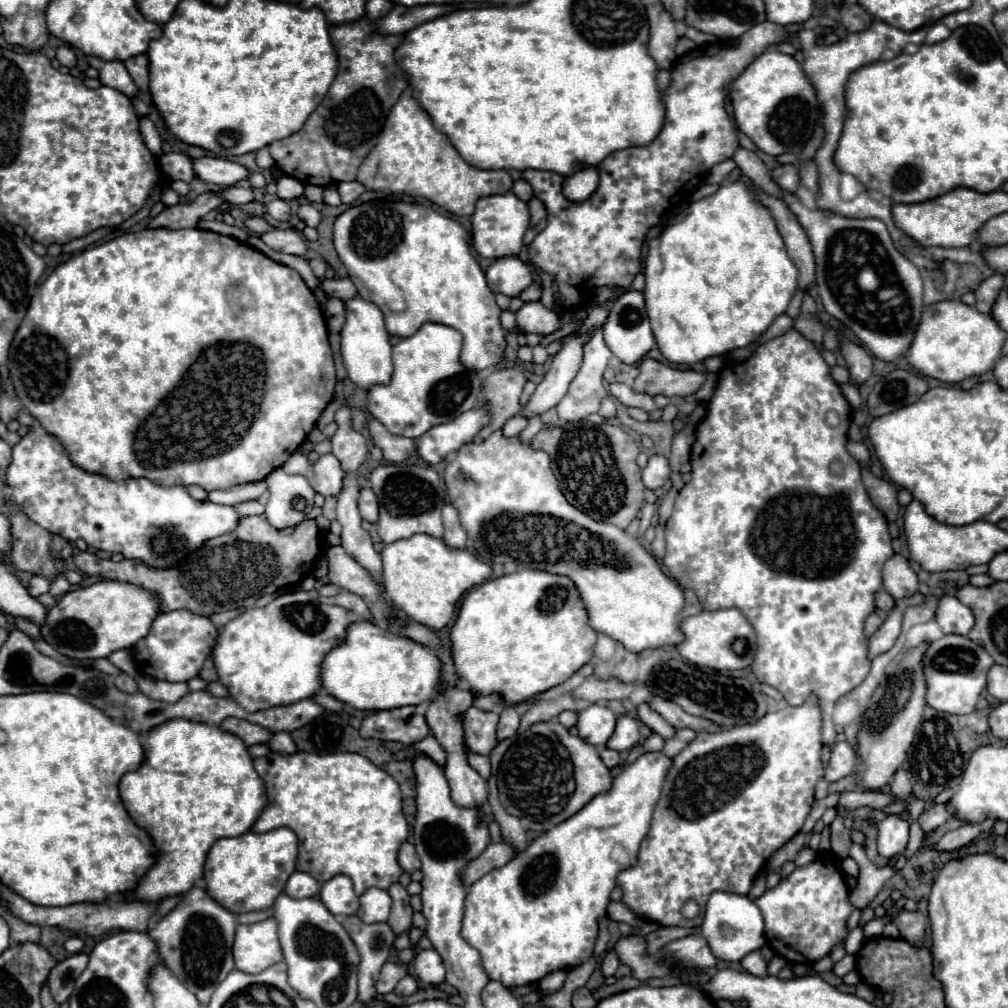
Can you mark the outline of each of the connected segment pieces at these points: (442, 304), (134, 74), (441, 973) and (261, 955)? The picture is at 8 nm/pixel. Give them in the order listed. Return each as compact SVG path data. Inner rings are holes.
M363 202L347 208L335 218L333 242L361 298L369 298L369 302L381 306L389 334L407 338L413 336L425 322L445 324L465 336L461 362L467 368L481 370L499 362L505 350L505 330L499 324L501 310L495 302L495 294L487 286L485 272L471 254L469 234L457 220L417 202Z
M145 54L141 56L133 56L125 62L125 68L129 70L131 78L135 80L135 84L139 86L139 90L147 92L147 86L149 86L149 60Z
M421 950L413 962L413 974L423 986L439 986L445 980L445 964L437 950Z
M275 918L255 924L239 924L233 944L235 968L245 974L259 974L283 960Z

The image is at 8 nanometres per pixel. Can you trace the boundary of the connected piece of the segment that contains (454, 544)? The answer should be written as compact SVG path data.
M453 504L443 506L443 526L445 526L445 534L443 534L445 544L451 546L451 548L465 548L467 534L465 534L465 530L461 526L457 508Z

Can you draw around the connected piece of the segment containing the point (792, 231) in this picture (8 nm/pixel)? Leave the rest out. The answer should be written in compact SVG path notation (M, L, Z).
M755 188L755 194L757 194L757 200L773 212L777 228L785 240L787 252L799 270L799 288L807 292L815 284L815 258L805 230L801 228L801 224L797 222L797 218L793 216L793 212L783 200L767 196L757 188Z

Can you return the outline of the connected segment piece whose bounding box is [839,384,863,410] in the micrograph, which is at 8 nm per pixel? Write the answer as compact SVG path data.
M841 384L839 388L841 388L841 392L843 392L845 400L851 404L851 408L853 408L853 410L859 410L859 408L863 406L863 400L861 400L859 390L857 390L855 386L851 386L851 384Z

